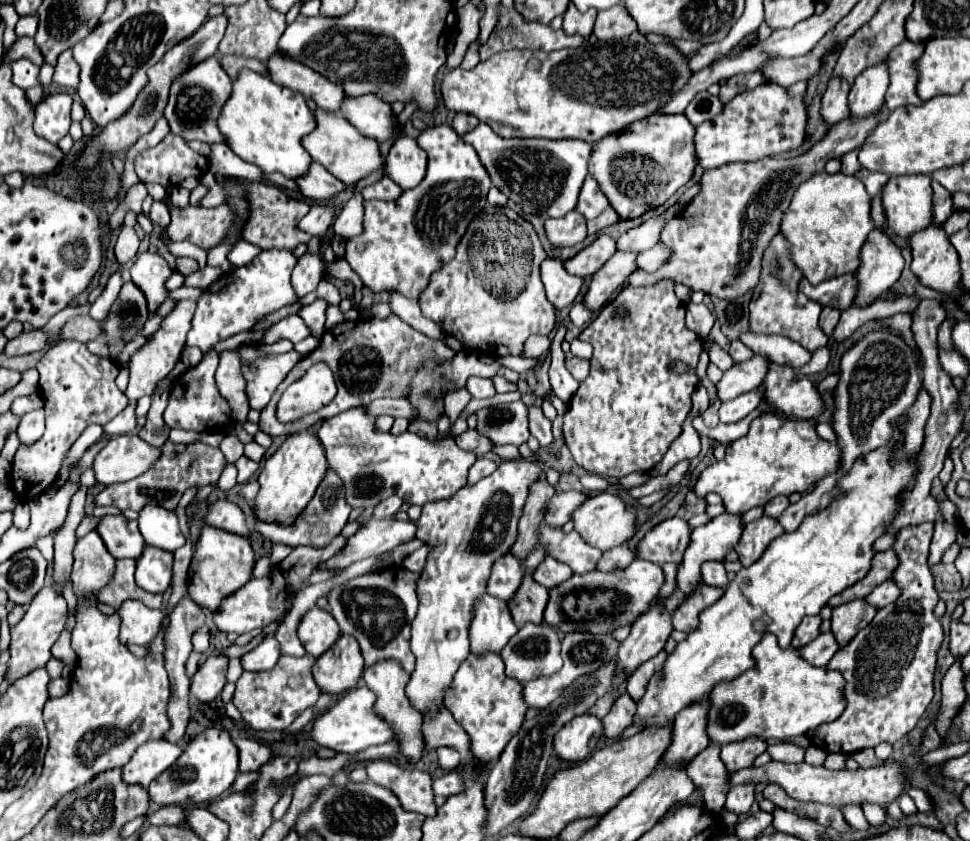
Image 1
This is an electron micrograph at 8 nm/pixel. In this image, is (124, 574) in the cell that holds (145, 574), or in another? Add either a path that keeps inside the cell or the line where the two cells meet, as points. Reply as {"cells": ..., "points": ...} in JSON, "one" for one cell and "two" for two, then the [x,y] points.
{"cells":"two","points":[[136,560],[135,579],[137,585],[141,586],[144,590],[146,590],[146,592],[151,592],[152,594],[163,594]]}

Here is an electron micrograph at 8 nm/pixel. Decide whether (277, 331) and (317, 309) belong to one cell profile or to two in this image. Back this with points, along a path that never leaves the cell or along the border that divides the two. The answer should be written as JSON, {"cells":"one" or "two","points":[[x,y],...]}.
{"cells":"two","points":[[298,314],[306,323],[306,326],[310,327],[311,335]]}

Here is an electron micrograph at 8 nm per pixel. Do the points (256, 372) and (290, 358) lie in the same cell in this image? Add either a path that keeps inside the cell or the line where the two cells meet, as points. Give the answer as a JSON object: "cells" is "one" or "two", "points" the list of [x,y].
{"cells":"one","points":[[273,366]]}

